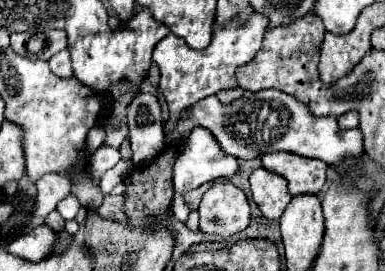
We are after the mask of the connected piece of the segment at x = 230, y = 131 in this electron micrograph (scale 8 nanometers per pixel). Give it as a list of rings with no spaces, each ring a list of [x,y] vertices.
[[[279,90],[245,94],[237,98],[231,106],[223,106],[217,96],[207,96],[205,100],[199,100],[189,114],[181,112],[181,122],[177,124],[175,132],[167,136],[167,144],[187,138],[195,126],[203,126],[213,132],[227,154],[245,160],[251,160],[265,152],[287,150],[305,158],[317,158],[327,164],[339,166],[349,158],[361,158],[365,154],[363,134],[359,128],[341,130],[335,118],[313,118],[305,104]]]

